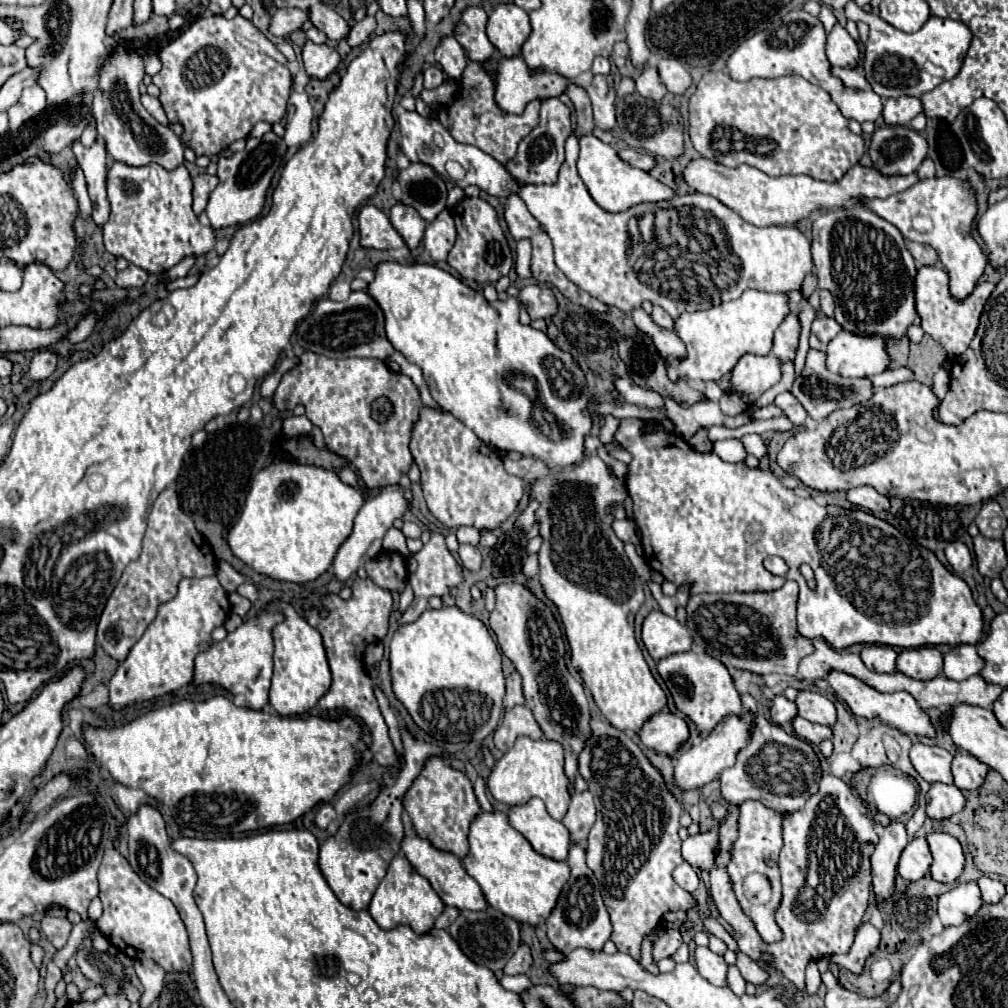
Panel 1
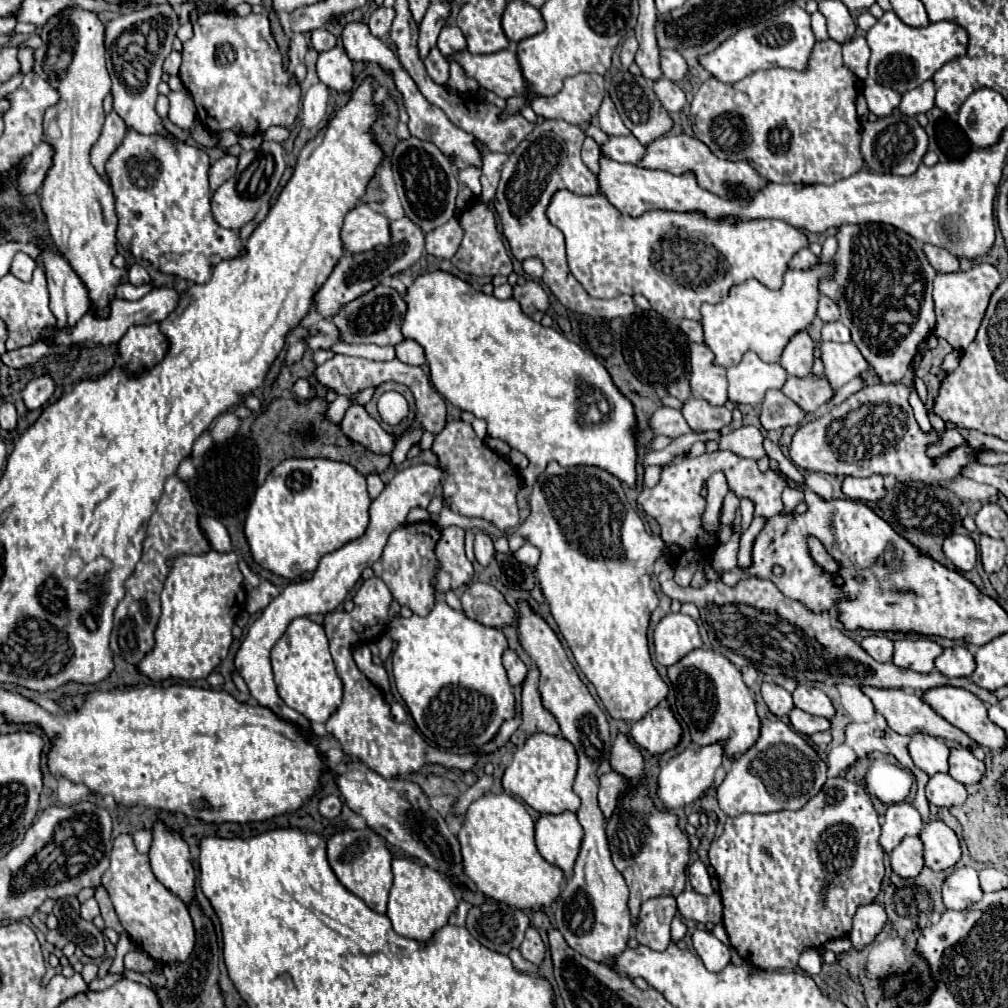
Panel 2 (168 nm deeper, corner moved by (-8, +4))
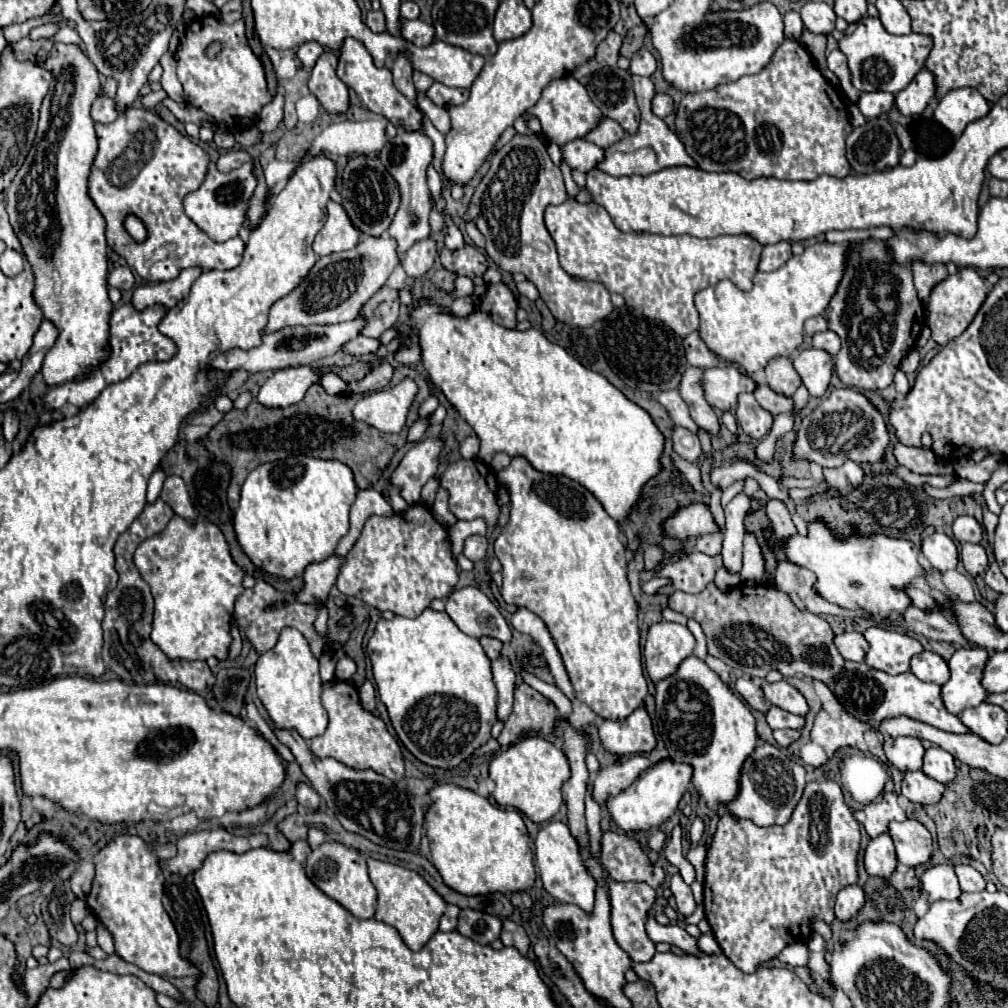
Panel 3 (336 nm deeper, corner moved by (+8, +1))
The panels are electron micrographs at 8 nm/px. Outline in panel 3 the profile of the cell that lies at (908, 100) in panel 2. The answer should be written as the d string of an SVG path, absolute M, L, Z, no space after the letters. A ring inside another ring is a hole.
M924 68L924 70L920 70L920 72L914 76L914 80L912 80L904 90L900 90L900 92L894 96L894 104L896 104L898 112L904 114L904 116L922 114L924 108L928 106L928 102L934 98L934 92L936 92L934 78L932 78L932 74Z

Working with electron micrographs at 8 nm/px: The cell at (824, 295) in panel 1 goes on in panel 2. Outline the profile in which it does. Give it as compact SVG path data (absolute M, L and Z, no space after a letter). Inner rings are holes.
M822 295L822 299L820 299L818 317L820 317L824 323L830 323L830 321L838 321L838 319L840 319L840 311L838 311L836 303L834 303L832 299L828 299L826 295Z

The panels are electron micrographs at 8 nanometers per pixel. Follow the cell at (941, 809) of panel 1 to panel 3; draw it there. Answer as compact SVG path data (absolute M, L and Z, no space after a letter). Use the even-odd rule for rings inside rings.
M920 770L906 772L904 782L902 782L902 794L910 802L918 802L918 804L924 804L924 806L936 804L936 802L940 802L942 794L944 794L944 784L928 778Z

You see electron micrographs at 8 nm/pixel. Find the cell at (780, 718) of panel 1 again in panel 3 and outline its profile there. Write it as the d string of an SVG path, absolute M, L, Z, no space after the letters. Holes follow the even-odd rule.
M740 676L740 678L736 680L736 690L738 690L738 694L740 694L754 710L758 710L758 712L762 712L762 714L766 714L766 712L770 710L770 702L764 698L762 688L760 688L752 678Z

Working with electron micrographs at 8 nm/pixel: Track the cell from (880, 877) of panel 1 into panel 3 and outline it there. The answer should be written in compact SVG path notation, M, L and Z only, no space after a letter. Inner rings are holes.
M894 792L882 794L882 800L880 802L870 802L864 808L864 814L866 814L864 828L866 828L866 832L868 832L870 838L876 838L880 834L886 834L890 822L894 822L894 820L904 822L906 820L906 814L900 808L898 796Z

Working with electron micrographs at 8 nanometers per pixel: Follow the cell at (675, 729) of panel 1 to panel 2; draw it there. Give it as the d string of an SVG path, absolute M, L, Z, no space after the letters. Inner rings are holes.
M654 707L646 717L632 723L630 737L652 755L674 749L682 737L682 727L668 707Z

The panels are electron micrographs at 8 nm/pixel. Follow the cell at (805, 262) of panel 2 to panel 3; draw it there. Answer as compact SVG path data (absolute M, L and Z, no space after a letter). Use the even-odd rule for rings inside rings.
M776 242L770 246L764 246L762 250L762 258L758 264L758 270L762 272L772 272L776 268L780 268L782 264L786 264L792 258L792 250L788 242Z

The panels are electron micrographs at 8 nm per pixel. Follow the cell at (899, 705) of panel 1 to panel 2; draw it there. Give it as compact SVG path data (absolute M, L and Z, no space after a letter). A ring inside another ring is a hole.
M864 687L864 693L872 699L874 707L878 713L884 715L888 727L900 735L916 735L916 733L926 733L926 735L932 735L932 737L942 737L942 739L948 739L948 741L956 741L960 743L962 747L966 749L976 749L978 743L972 741L964 731L960 731L958 727L950 725L946 719L942 719L932 707L928 707L916 693L908 693L904 689L874 689L874 687Z

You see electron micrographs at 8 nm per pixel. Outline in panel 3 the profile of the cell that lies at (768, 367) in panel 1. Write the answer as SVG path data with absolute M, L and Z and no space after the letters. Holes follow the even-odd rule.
M716 366L704 370L704 392L712 408L734 410L738 394L754 392L758 386L746 372L736 366Z

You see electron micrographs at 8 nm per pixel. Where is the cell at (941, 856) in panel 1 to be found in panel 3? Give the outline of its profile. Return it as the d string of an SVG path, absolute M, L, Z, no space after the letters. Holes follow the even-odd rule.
M918 820L892 822L890 836L896 844L898 862L906 866L928 864L932 858L932 834Z

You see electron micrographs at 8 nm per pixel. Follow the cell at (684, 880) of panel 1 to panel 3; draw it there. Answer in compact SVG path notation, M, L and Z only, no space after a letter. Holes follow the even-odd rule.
M674 874L674 876L672 876L672 880L670 880L670 890L672 890L674 898L676 898L678 912L680 912L682 916L692 914L694 908L696 908L696 902L694 902L694 896L692 896L690 886L682 880L680 874Z

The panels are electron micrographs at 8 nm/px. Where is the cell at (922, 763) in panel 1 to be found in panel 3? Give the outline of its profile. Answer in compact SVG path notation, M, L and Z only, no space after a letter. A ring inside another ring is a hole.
M888 736L884 742L884 752L890 764L896 766L900 772L922 770L922 758L926 750L918 738L900 736L894 740Z

